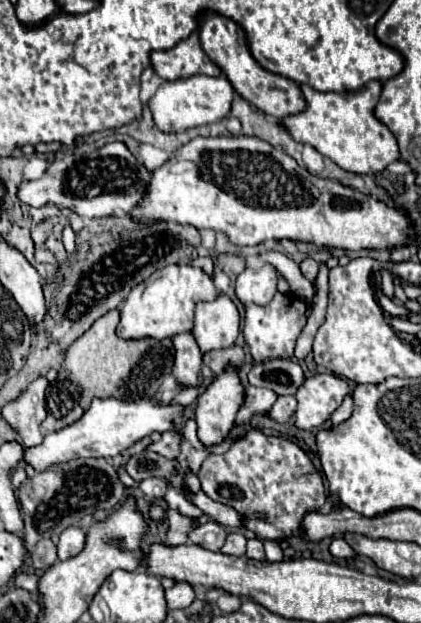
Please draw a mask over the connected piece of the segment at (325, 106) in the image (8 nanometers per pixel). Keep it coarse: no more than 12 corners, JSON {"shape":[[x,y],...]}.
{"shape":[[380,81],[322,93],[282,127],[346,171],[382,173],[400,159],[374,115]]}

